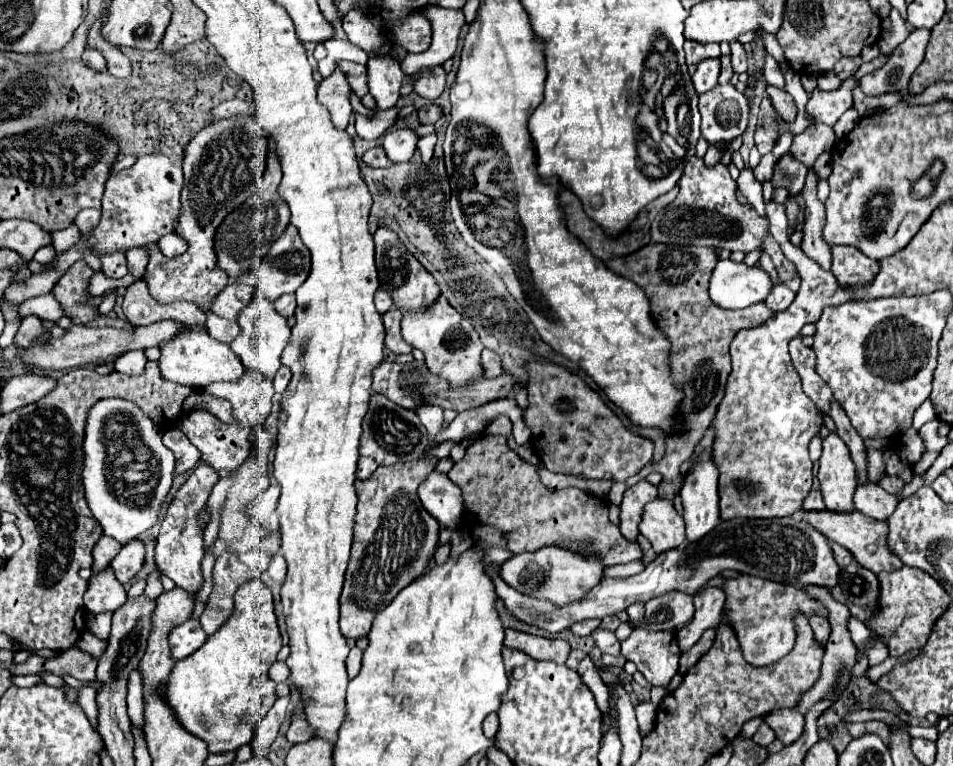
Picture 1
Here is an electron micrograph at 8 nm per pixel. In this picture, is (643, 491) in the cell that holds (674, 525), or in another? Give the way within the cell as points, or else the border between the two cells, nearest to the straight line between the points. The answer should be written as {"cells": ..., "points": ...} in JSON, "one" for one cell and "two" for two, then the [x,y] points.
{"cells":"two","points":[[639,533],[639,526],[643,517],[644,507],[648,503],[651,503],[652,501],[655,501],[658,498]]}

